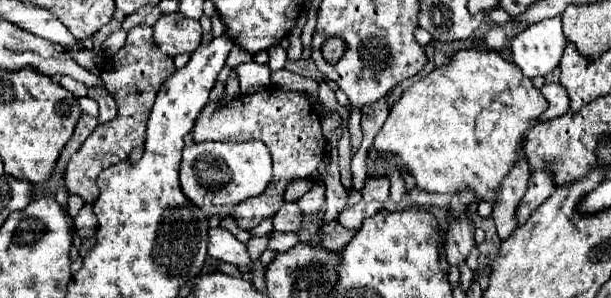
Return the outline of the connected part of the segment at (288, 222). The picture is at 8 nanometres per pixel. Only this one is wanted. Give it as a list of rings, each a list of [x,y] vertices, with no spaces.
[[[285,202],[273,216],[273,228],[277,232],[299,232],[303,226],[303,212],[295,202]]]

